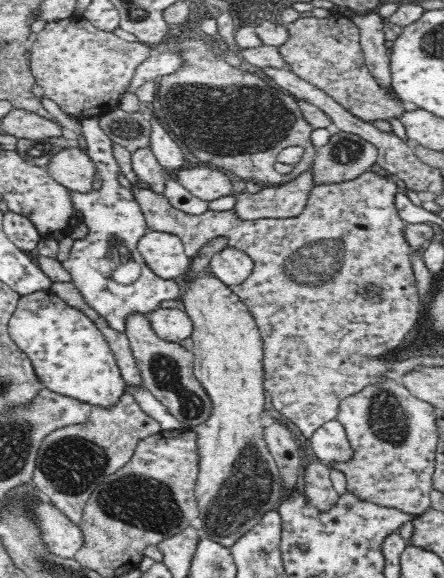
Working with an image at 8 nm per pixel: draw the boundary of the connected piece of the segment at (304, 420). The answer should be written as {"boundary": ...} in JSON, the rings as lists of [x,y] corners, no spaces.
{"boundary":[[[369,170],[359,174],[353,181],[345,181],[333,187],[332,185],[319,185],[313,187],[309,193],[307,205],[305,209],[297,215],[297,217],[287,217],[281,219],[261,218],[258,220],[241,220],[237,218],[235,210],[213,211],[209,210],[201,215],[191,215],[184,211],[175,209],[169,200],[163,194],[154,193],[149,189],[133,189],[133,195],[137,203],[139,203],[146,226],[149,231],[160,231],[163,233],[172,233],[181,238],[184,243],[184,253],[191,259],[197,256],[197,253],[204,247],[207,241],[215,239],[215,237],[228,237],[228,246],[237,248],[251,257],[255,262],[255,267],[251,275],[240,284],[232,286],[235,295],[247,305],[249,311],[253,314],[258,330],[263,340],[264,351],[264,388],[271,396],[271,402],[274,408],[283,414],[286,419],[291,420],[305,436],[310,439],[314,431],[317,431],[321,425],[336,419],[341,400],[353,393],[361,391],[365,386],[375,382],[377,378],[385,373],[385,360],[391,356],[395,349],[399,348],[403,337],[420,324],[419,317],[419,294],[416,286],[416,279],[412,271],[412,260],[409,243],[405,237],[404,219],[401,219],[397,206],[395,206],[395,195],[398,194],[399,185],[395,183],[393,178],[380,171]]]}

